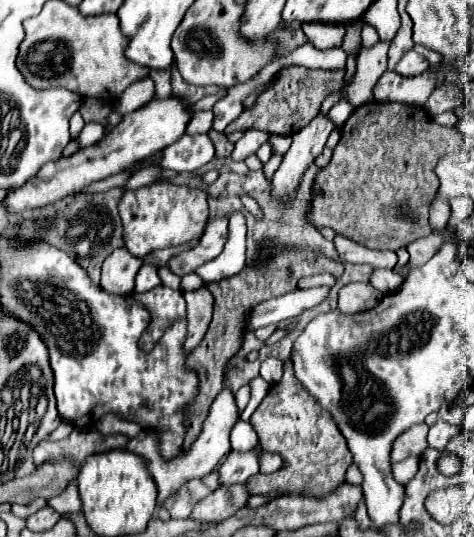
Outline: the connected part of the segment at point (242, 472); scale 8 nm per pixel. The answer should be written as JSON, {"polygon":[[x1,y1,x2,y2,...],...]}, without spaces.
{"polygon":[[230,452,224,464,218,468,222,486,244,484,250,476,260,472,260,462,256,452]]}

